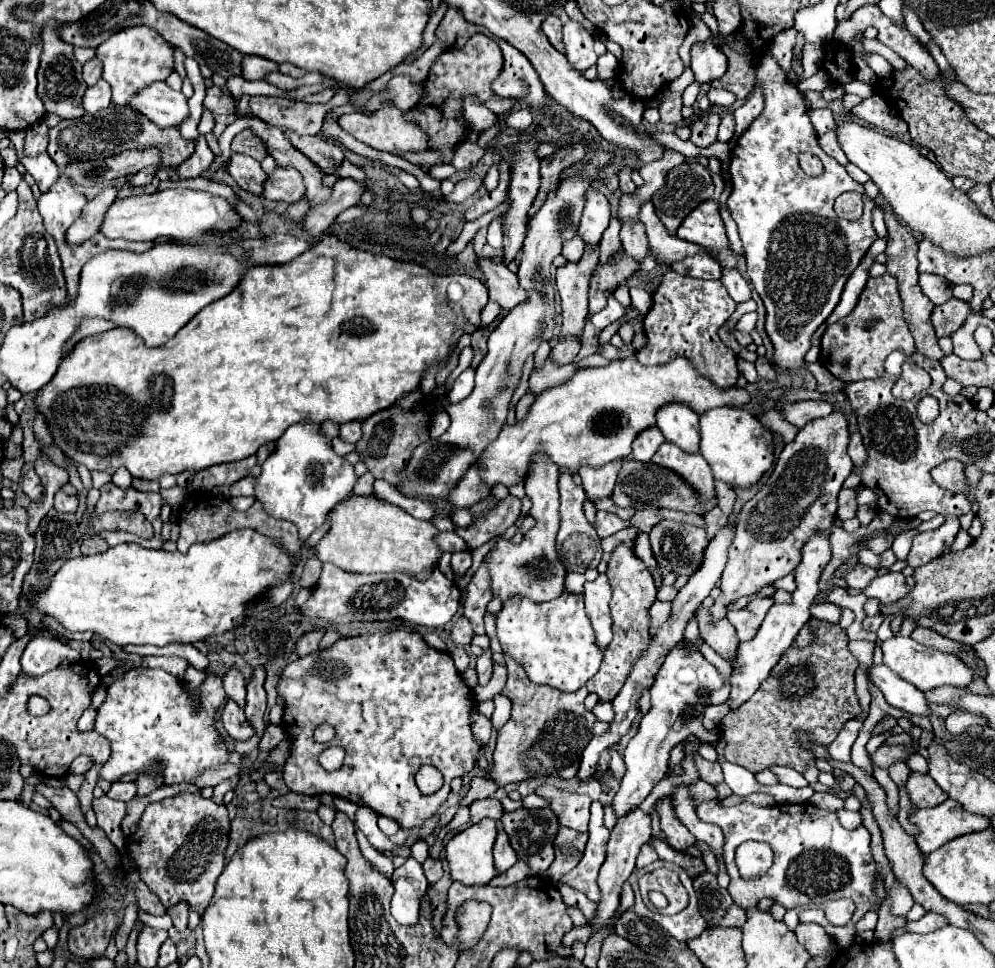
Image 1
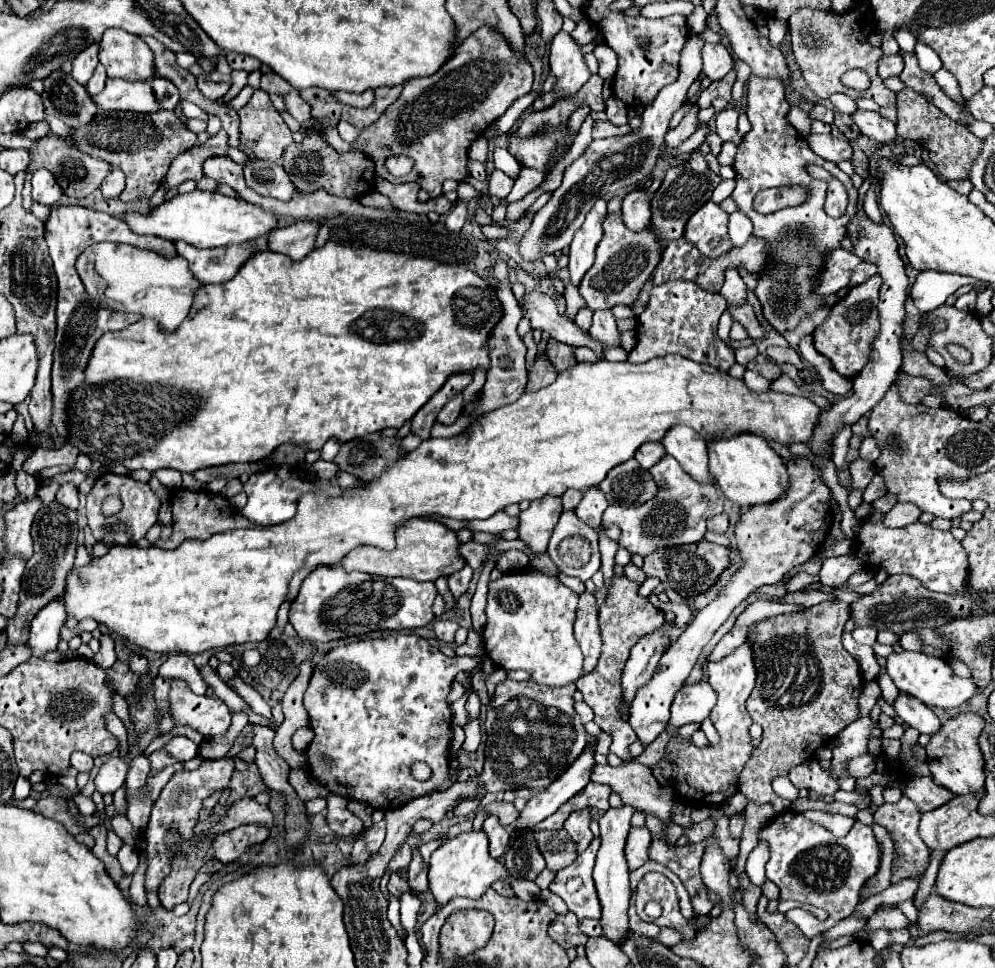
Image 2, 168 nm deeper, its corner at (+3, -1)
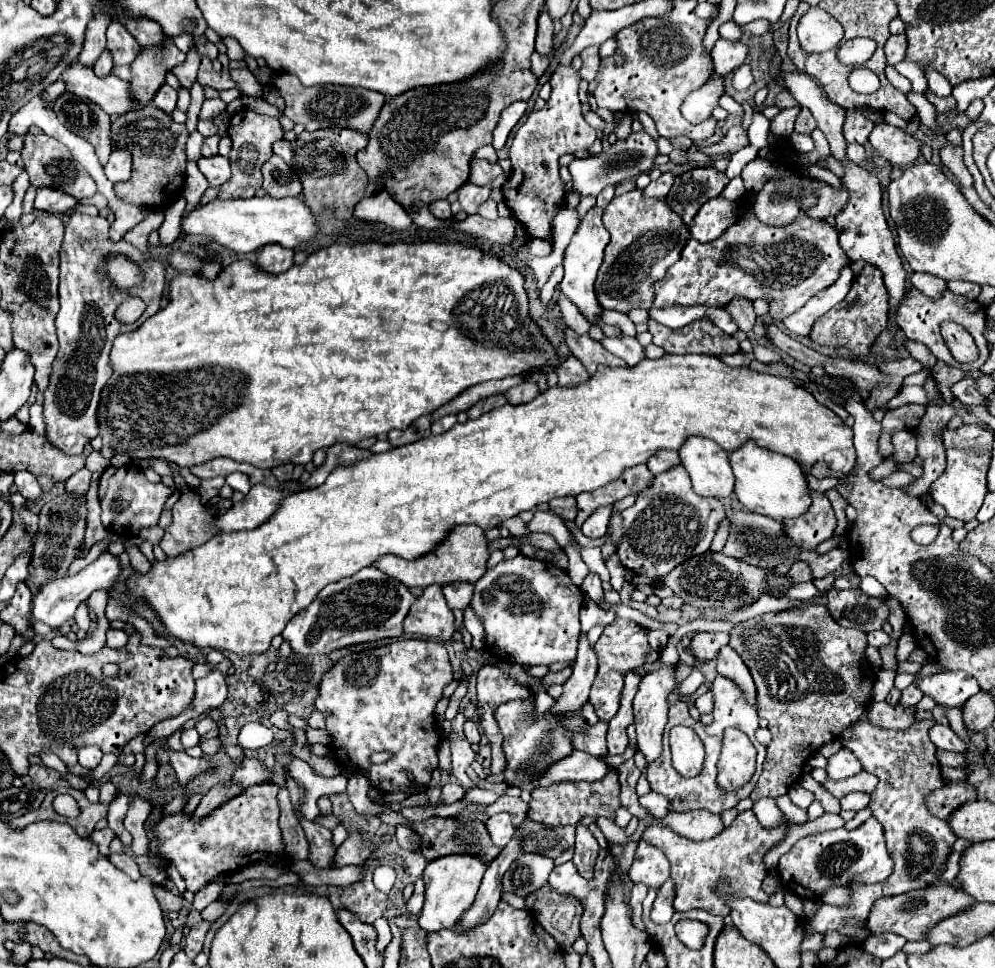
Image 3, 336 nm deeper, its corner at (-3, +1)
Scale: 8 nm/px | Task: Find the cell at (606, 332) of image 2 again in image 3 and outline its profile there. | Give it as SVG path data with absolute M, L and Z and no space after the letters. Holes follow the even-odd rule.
M619 335L619 337L605 337L603 339L603 347L607 351L611 351L613 355L621 357L629 367L641 363L645 357L645 347L633 339L633 337L625 337L625 335Z

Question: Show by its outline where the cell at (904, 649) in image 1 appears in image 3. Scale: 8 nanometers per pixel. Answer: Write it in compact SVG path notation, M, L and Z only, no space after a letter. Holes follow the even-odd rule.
M945 671L935 673L923 679L917 679L919 689L929 695L935 703L943 707L963 707L969 697L979 693L979 683L963 671Z

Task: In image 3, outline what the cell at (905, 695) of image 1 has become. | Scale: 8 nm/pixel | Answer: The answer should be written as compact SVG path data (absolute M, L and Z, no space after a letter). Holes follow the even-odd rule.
M937 723L929 731L929 737L931 737L933 745L943 749L943 751L953 751L953 753L965 753L967 751L967 743L963 739L959 739L959 735L953 729L949 729L947 725Z

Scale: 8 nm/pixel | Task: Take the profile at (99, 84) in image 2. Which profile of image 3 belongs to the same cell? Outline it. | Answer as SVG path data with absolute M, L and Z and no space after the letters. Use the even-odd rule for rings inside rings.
M105 49L105 51L103 51L101 55L99 55L99 59L95 61L93 69L95 69L95 73L97 73L99 77L105 77L105 75L109 75L111 67L113 67L113 59L111 59L111 51L109 51L109 49Z

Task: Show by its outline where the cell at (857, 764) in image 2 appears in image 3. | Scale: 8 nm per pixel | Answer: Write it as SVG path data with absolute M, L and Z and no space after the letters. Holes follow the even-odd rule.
M841 749L833 757L829 757L829 763L827 763L825 771L831 779L839 781L839 779L851 777L851 775L857 775L859 771L863 771L863 767L859 765L859 761L853 753L847 753L847 749Z

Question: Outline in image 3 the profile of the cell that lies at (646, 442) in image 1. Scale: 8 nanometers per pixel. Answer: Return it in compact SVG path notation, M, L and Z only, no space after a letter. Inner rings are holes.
M663 451L663 453L655 453L655 457L651 457L647 461L647 467L653 475L659 475L671 467L679 465L679 453L677 451Z

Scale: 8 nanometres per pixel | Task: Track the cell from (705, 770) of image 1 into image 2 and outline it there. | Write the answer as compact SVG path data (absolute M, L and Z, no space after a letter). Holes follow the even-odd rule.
M745 641L741 647L737 647L731 655L719 661L709 663L709 683L717 691L717 705L713 707L709 719L713 721L715 729L721 735L721 743L717 747L698 748L691 738L683 739L678 731L671 733L669 745L665 748L665 756L673 761L673 777L677 787L677 795L681 795L681 803L687 805L721 805L727 801L735 791L737 791L737 779L747 763L753 747L749 745L751 737L747 733L749 725L753 723L747 709L745 701L751 695L757 679L757 669L755 669L755 659L753 659L753 641Z

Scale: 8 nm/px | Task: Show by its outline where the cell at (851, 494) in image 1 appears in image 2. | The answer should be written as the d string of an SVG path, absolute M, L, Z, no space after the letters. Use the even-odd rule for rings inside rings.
M855 459L849 467L851 471L851 491L857 491L857 489L865 489L869 485L869 481L875 477L875 471L871 469L873 463L865 461L865 459Z

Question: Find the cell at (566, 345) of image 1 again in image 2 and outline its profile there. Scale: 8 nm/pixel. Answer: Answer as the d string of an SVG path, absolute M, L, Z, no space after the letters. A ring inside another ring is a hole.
M545 353L537 355L535 365L529 371L529 383L527 383L527 391L537 391L545 385L551 385L557 377L557 369L553 367L553 363L549 361L549 357Z

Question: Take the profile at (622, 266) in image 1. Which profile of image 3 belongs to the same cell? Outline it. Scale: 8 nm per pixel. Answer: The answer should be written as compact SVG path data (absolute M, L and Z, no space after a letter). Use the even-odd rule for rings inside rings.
M633 189L615 197L603 211L603 225L611 235L605 259L597 275L595 293L605 309L629 313L635 307L649 309L653 305L653 283L661 281L667 269L681 257L689 241L689 227L667 205L665 199L647 199L641 189Z

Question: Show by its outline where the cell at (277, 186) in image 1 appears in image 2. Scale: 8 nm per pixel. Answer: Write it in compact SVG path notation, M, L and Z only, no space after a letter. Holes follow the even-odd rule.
M251 161L245 167L247 185L263 197L273 197L279 201L289 201L293 197L295 185L291 183L285 169L275 161Z

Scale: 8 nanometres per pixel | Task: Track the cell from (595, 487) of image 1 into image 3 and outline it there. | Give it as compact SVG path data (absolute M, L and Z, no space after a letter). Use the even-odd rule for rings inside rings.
M599 507L599 509L583 523L583 527L581 527L583 535L585 535L585 537L591 537L591 539L601 539L601 537L605 537L609 517L611 517L611 507Z

